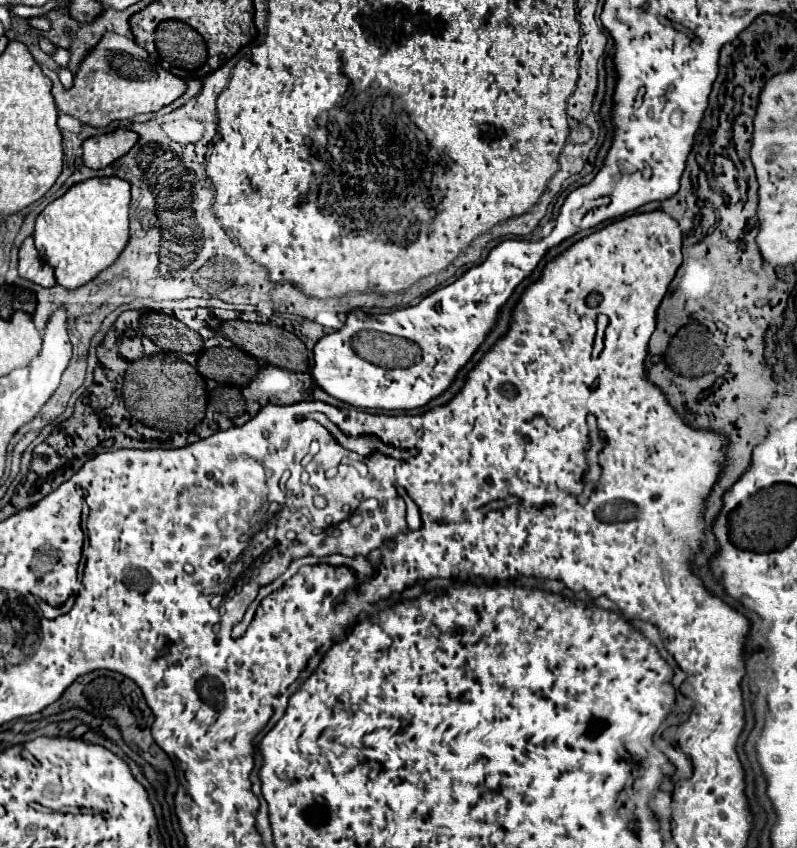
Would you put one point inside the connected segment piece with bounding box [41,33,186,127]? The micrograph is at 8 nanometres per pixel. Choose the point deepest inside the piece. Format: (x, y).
(115, 80)

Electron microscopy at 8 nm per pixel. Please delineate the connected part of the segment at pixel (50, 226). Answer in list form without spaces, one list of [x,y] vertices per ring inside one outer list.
[[[92,177],[72,185],[62,197],[46,205],[44,211],[36,217],[34,239],[28,237],[20,247],[20,259],[18,259],[20,277],[32,279],[42,287],[52,287],[52,283],[58,281],[66,289],[76,289],[88,283],[102,269],[112,265],[112,261],[126,247],[128,203],[130,203],[130,185],[120,177]]]

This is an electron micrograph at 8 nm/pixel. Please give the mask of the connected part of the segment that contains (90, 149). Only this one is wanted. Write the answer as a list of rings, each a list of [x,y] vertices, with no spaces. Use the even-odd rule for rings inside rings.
[[[114,129],[110,133],[88,137],[82,143],[82,161],[90,169],[102,169],[132,149],[136,133],[130,129]]]

